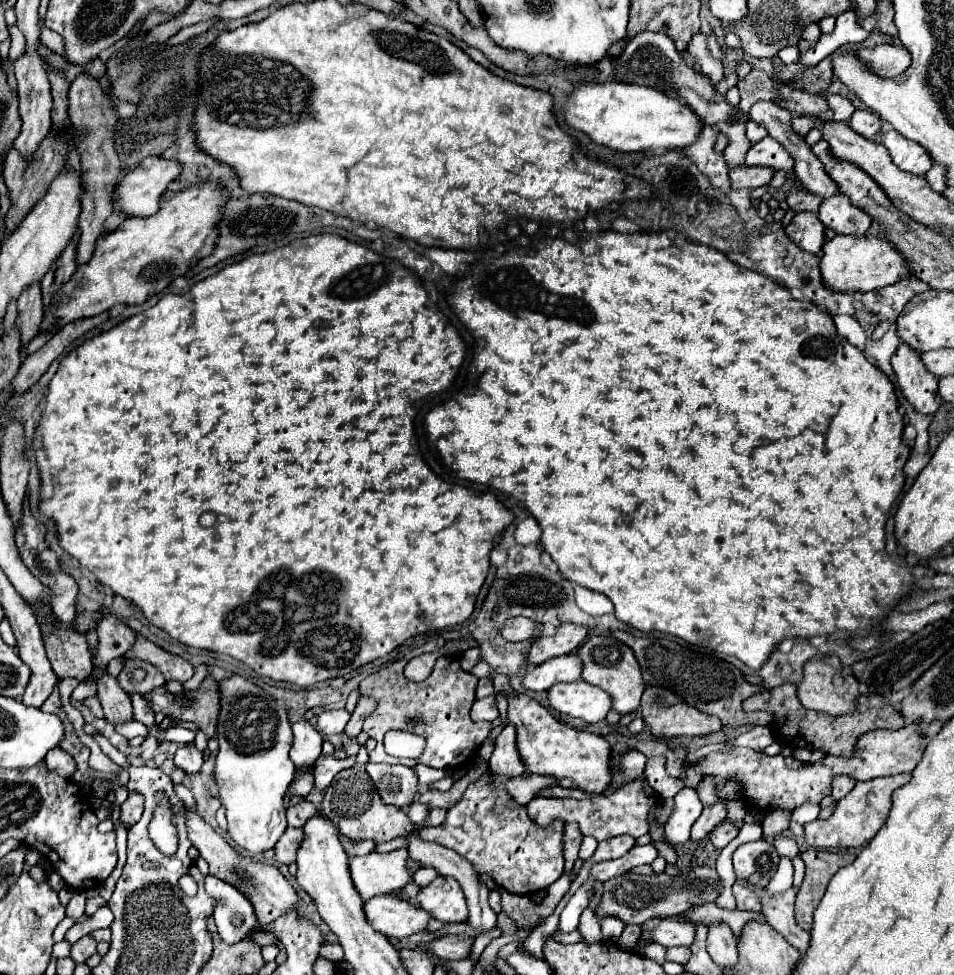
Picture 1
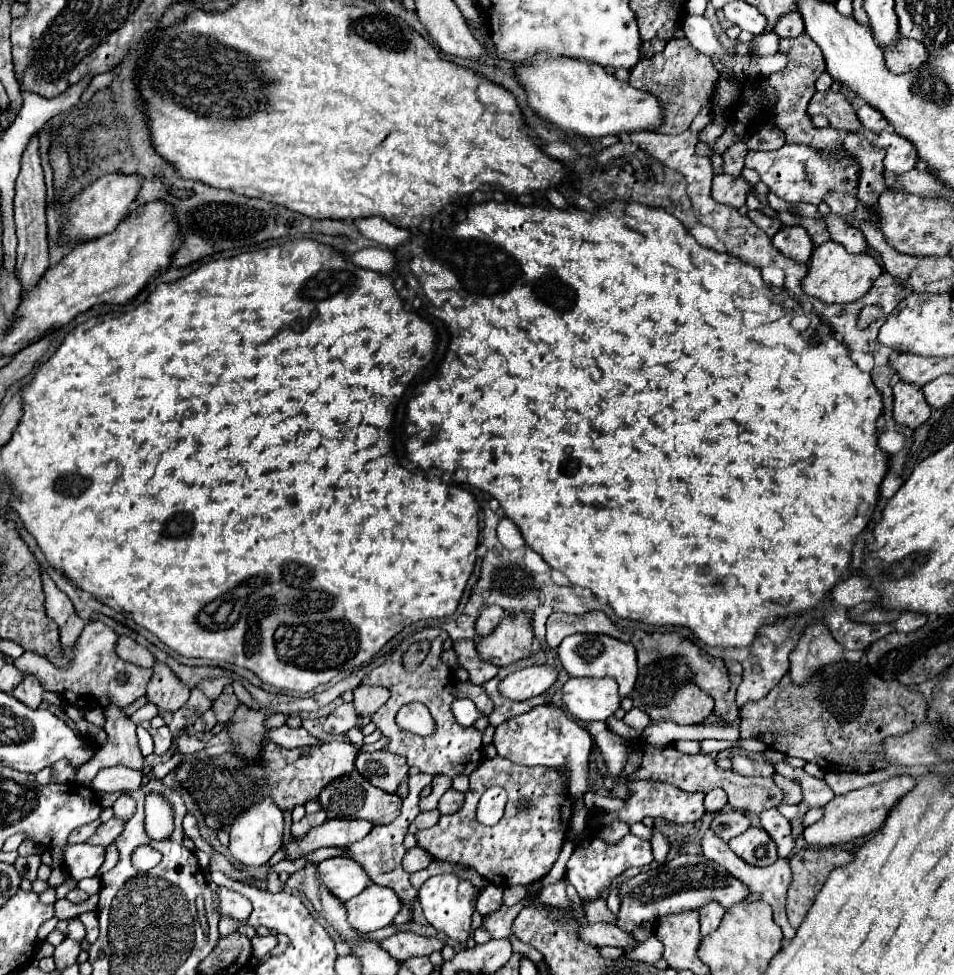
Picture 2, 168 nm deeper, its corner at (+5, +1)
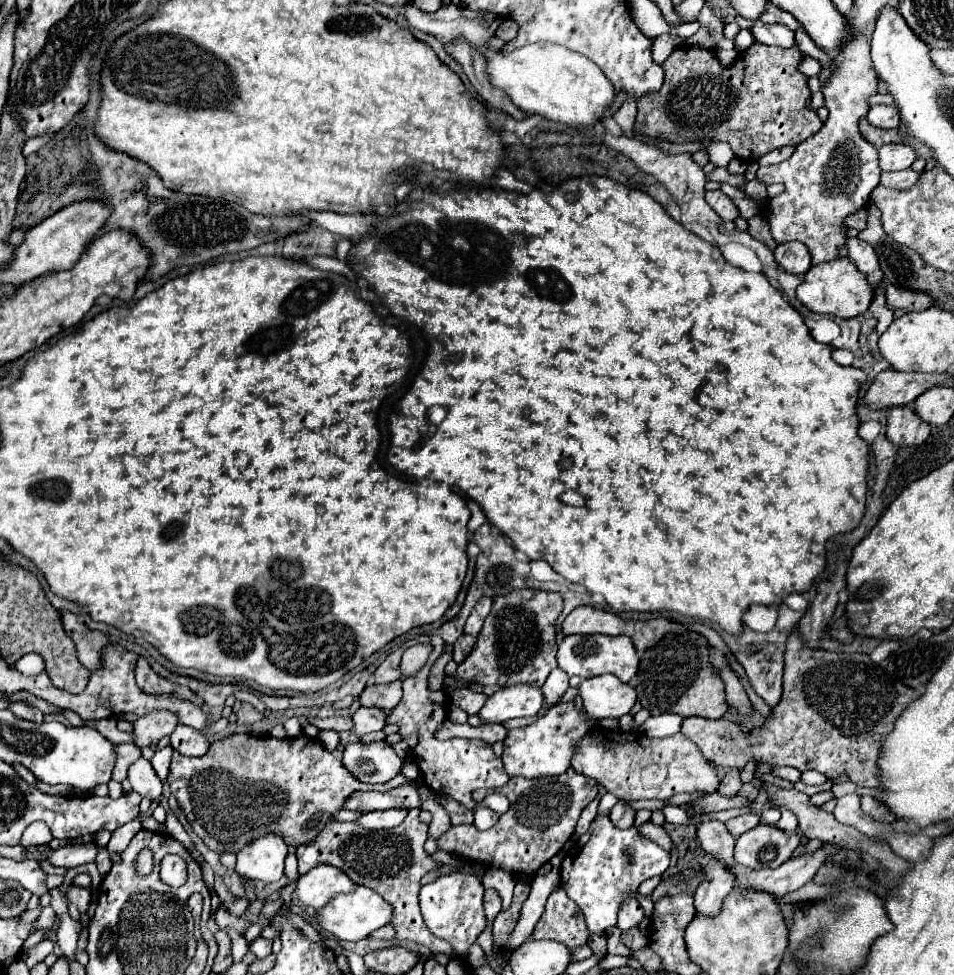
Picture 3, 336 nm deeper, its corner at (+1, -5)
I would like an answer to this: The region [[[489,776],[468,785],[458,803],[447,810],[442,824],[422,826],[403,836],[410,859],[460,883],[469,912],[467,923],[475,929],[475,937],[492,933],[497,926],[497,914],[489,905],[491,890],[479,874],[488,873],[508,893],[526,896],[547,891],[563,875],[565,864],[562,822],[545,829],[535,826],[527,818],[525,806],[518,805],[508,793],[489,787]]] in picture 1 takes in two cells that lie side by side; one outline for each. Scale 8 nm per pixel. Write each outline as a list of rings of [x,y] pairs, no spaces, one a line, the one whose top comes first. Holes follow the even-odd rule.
[[[490,774],[470,783],[458,803],[447,810],[442,824],[422,826],[422,839],[457,851],[474,864],[478,874],[488,873],[498,887],[516,895],[547,891],[564,873],[562,822],[550,828],[535,826],[527,818],[526,807],[518,805],[508,793],[489,787]]]
[[[419,830],[407,832],[403,837],[406,839],[406,850],[408,850],[410,859],[420,863],[420,865],[422,865],[421,867],[431,867],[435,869],[439,875],[453,877],[460,883],[469,912],[467,923],[475,929],[475,937],[480,937],[485,933],[492,933],[497,926],[497,914],[489,905],[491,890],[480,880],[478,872],[474,869],[474,864],[470,863],[469,859],[462,858],[461,855],[458,855],[457,851],[442,847],[442,845],[438,845],[438,843],[432,843],[431,841],[422,839]]]

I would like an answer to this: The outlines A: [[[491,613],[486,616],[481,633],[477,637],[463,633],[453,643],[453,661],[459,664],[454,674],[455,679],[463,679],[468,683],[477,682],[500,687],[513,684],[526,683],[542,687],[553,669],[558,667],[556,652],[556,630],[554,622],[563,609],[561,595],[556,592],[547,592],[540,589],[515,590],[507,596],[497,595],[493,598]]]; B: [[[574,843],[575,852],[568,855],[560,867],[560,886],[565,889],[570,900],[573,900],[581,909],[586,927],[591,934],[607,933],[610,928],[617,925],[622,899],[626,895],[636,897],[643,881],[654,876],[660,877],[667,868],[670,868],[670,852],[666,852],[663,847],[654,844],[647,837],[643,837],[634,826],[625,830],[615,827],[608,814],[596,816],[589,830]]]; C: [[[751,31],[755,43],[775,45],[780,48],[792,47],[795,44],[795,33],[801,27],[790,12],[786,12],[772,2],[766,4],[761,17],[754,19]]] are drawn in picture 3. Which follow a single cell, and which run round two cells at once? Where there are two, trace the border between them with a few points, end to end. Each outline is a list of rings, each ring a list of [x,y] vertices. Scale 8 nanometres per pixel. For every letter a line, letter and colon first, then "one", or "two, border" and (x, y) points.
A: two, border (477, 637), (474, 646), (460, 664)
B: one
C: two, border (757, 19), (767, 23), (783, 23), (793, 32)

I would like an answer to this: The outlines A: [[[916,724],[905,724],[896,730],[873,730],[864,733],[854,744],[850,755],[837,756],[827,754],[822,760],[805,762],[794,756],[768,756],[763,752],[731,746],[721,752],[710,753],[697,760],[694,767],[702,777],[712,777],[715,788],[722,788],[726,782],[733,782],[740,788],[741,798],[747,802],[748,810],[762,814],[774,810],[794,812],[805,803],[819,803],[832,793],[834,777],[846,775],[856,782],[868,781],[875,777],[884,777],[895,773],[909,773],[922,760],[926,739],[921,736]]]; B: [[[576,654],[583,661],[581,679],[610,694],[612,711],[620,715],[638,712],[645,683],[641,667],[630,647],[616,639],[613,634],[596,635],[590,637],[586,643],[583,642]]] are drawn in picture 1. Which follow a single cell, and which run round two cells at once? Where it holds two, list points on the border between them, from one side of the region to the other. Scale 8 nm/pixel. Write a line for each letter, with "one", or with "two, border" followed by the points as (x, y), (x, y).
A: one
B: one

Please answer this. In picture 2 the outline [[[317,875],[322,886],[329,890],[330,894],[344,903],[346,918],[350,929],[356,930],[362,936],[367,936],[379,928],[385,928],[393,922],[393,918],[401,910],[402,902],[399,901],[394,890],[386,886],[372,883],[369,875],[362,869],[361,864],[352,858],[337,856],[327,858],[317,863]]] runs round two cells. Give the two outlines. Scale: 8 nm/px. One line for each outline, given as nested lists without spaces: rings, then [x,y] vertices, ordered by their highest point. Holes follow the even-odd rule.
[[[337,856],[321,860],[316,865],[321,885],[342,903],[372,885],[365,869],[352,858]]]
[[[372,883],[358,896],[344,902],[344,906],[350,929],[367,936],[379,928],[389,926],[400,912],[402,902],[394,890]]]

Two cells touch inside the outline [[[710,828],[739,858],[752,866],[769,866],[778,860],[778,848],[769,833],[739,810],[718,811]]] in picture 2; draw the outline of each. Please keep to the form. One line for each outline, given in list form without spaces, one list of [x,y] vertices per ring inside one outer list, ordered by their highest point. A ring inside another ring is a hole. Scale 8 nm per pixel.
[[[727,810],[727,812],[718,811],[713,817],[713,822],[710,828],[714,830],[715,834],[719,835],[724,842],[729,842],[745,830],[749,829],[754,824],[754,820],[746,812],[739,810]]]
[[[754,823],[749,829],[728,842],[729,848],[739,858],[752,866],[769,866],[778,860],[778,848],[769,833]]]

